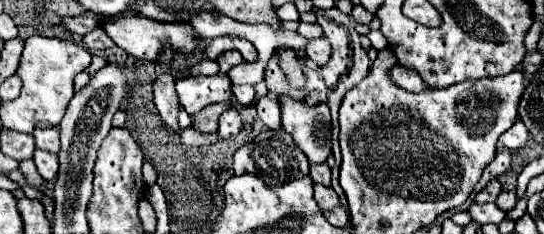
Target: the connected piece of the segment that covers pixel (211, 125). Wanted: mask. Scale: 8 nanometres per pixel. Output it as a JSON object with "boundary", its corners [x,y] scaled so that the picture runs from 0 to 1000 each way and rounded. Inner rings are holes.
{"boundary":[[[401,436],[393,453],[379,453],[364,487],[353,487],[353,547],[360,547],[371,573],[397,564],[401,556],[401,496],[419,453],[430,453],[430,436]]]}

